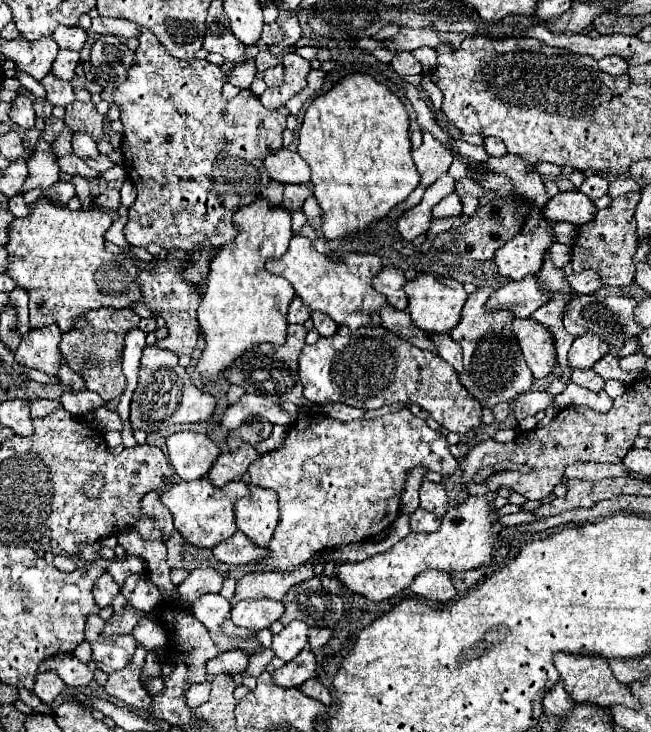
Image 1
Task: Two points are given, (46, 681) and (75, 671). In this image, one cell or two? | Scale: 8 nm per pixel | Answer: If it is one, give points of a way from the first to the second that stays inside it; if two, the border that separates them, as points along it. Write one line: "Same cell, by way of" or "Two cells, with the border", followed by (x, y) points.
Two cells, with the border (38, 673), (46, 671), (56, 672), (56, 675), (59, 676), (61, 680), (63, 680), (66, 686)

